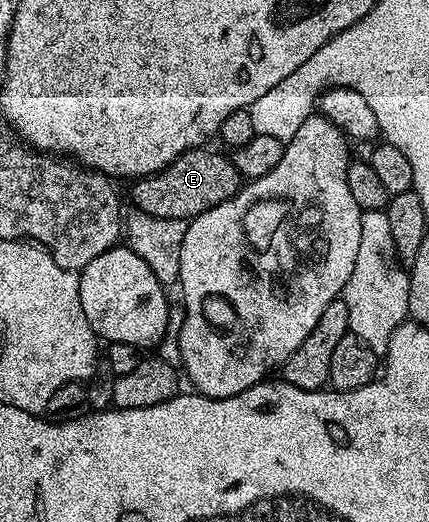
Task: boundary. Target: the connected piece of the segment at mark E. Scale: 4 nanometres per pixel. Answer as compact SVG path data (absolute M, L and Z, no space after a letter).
M210 147L189 149L178 156L160 173L139 177L133 182L133 208L166 220L187 220L199 217L204 211L232 199L244 184L244 178L233 160L222 153L213 153Z

